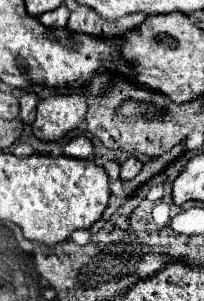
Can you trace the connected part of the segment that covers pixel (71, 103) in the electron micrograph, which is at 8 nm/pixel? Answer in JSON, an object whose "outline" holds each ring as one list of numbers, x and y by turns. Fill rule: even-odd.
{"outline":[[53,95,37,105,33,135,43,141,57,141,75,129,87,113,87,95]]}

